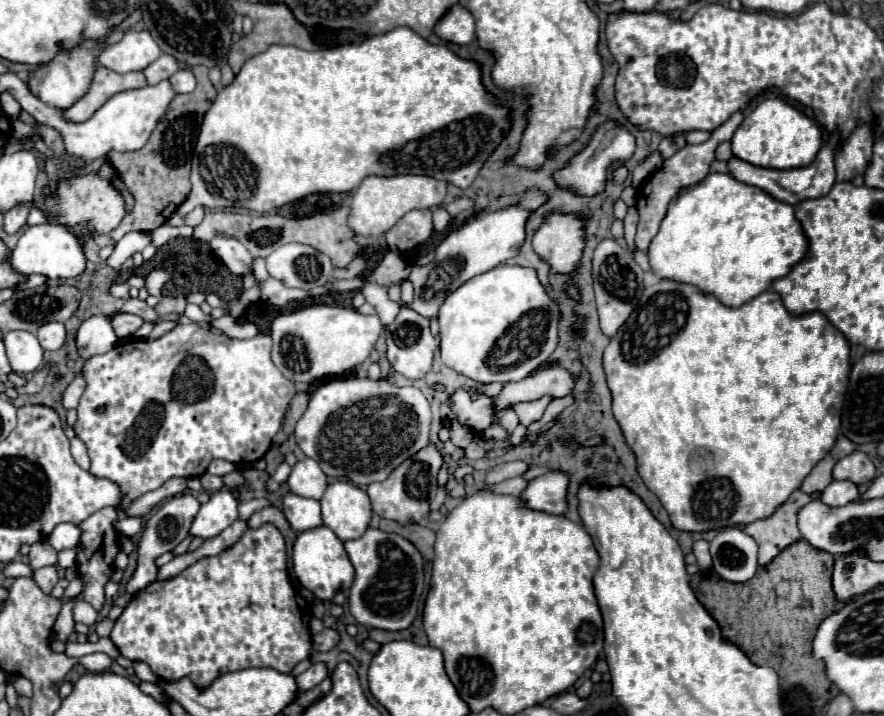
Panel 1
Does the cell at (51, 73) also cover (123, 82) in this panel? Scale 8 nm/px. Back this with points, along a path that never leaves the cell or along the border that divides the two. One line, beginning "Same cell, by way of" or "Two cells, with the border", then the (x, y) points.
Two cells, with the border (61, 110), (68, 109), (69, 107), (71, 107), (71, 105), (74, 105), (81, 97), (83, 97), (85, 93), (87, 93), (95, 69), (98, 66)

